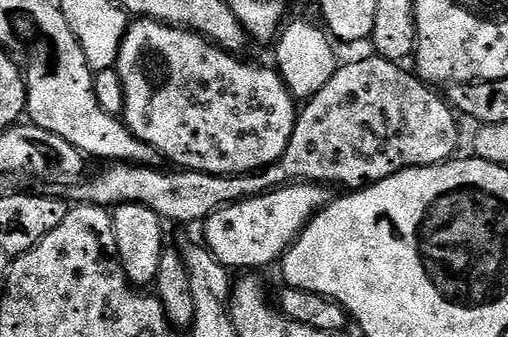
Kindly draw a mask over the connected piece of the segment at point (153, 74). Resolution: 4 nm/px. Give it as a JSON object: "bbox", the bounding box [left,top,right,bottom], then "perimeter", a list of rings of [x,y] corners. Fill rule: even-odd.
{"bbox":[113,17,297,174],"perimeter":[[[136,17],[127,27],[124,38],[120,42],[119,55],[116,58],[113,69],[121,76],[121,84],[125,92],[125,104],[123,105],[122,119],[129,129],[145,144],[157,148],[168,163],[184,170],[200,170],[210,174],[254,174],[257,170],[263,170],[272,166],[285,152],[289,140],[293,136],[293,128],[297,117],[297,102],[287,91],[278,69],[267,66],[250,66],[242,62],[242,57],[230,54],[216,46],[214,42],[208,42],[202,34],[196,34],[194,30],[185,30],[182,26],[168,26],[166,22],[157,22],[154,18]]]}

